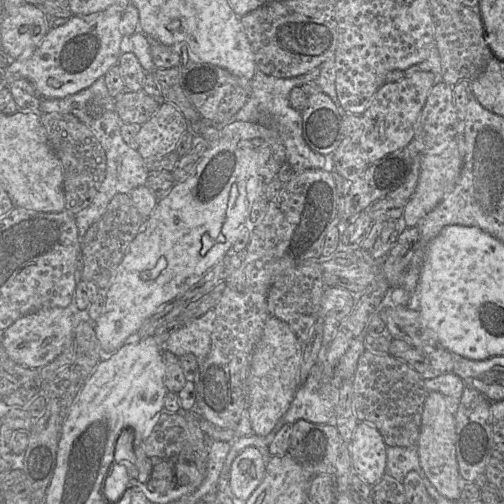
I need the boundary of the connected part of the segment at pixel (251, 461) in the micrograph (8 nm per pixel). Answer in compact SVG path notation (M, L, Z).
M246 447L233 460L230 468L230 485L234 495L246 501L265 476L266 463L259 448Z

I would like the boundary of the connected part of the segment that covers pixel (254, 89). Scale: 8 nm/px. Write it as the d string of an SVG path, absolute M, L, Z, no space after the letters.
M319 69L292 78L277 78L257 70L251 79L251 94L247 103L232 117L232 120L263 121L264 115L270 115L275 129L279 132L286 148L286 161L300 170L323 168L326 165L326 156L311 149L303 137L302 115L290 103L289 95L296 86L316 80Z

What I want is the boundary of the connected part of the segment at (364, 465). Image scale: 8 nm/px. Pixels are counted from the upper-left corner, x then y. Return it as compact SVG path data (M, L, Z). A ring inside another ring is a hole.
M359 421L350 442L351 462L356 473L371 486L386 473L387 445L374 424Z

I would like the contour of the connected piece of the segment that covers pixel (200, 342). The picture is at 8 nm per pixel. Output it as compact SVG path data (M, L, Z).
M211 309L196 319L185 321L185 324L162 344L162 351L167 350L177 357L192 353L200 368L210 351L215 317L216 314Z

